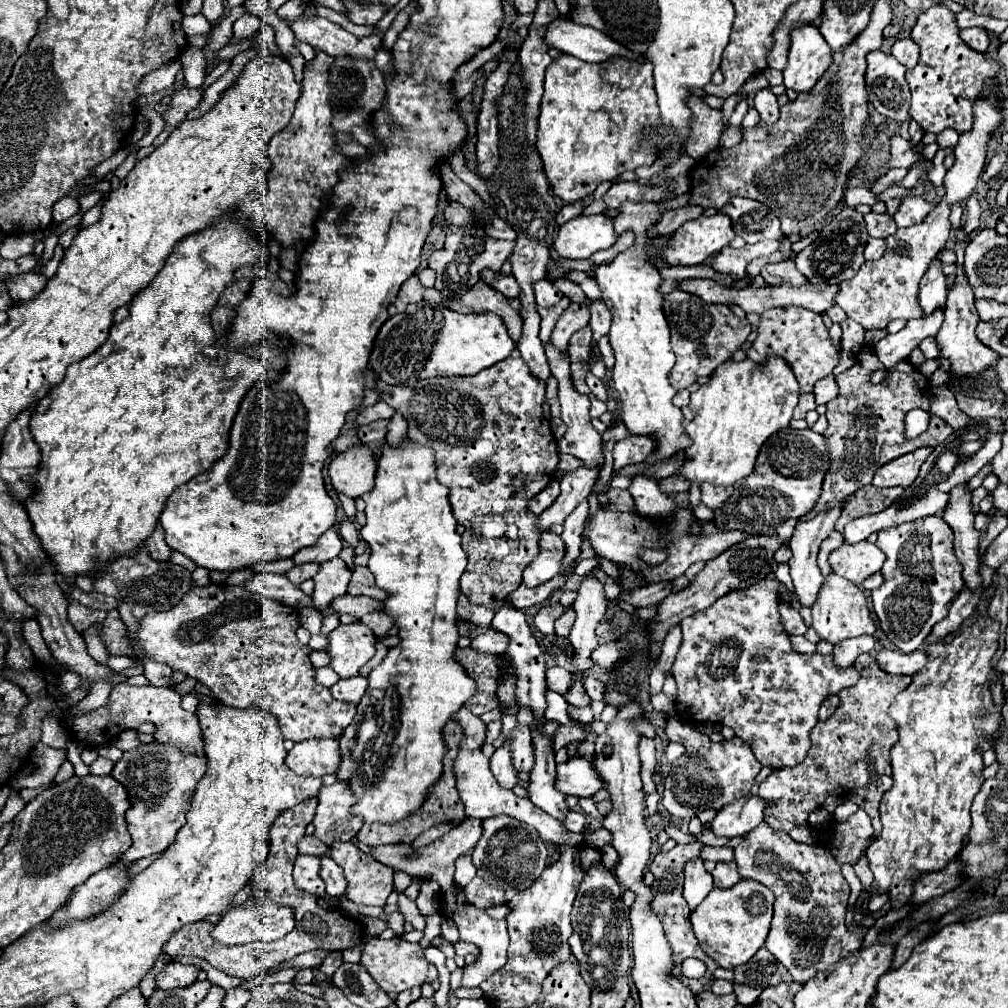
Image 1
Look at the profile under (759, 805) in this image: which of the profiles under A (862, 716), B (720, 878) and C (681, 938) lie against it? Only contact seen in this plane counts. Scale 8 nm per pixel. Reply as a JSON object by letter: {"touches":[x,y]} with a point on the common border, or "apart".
{"A":{"touches":[765,804]},"B":"apart","C":{"touches":[716,834]}}

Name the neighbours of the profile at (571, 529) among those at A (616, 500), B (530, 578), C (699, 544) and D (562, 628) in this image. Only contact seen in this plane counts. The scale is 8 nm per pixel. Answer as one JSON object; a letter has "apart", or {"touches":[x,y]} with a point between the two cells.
{"A":"apart","B":{"touches":[564,552]},"C":{"touches":[582,527]},"D":"apart"}

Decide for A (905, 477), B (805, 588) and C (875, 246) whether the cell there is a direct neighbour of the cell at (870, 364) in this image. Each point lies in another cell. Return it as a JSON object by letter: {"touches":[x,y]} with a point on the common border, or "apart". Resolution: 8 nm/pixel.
{"A":{"touches":[900,456]},"B":{"touches":[820,513]},"C":"apart"}

